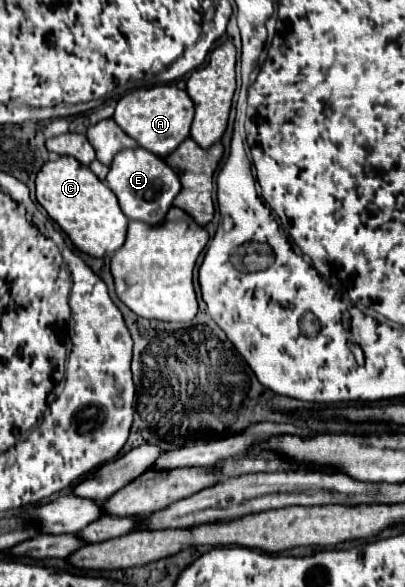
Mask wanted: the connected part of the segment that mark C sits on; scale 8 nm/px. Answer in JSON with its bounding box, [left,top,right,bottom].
[37,157,127,257]

